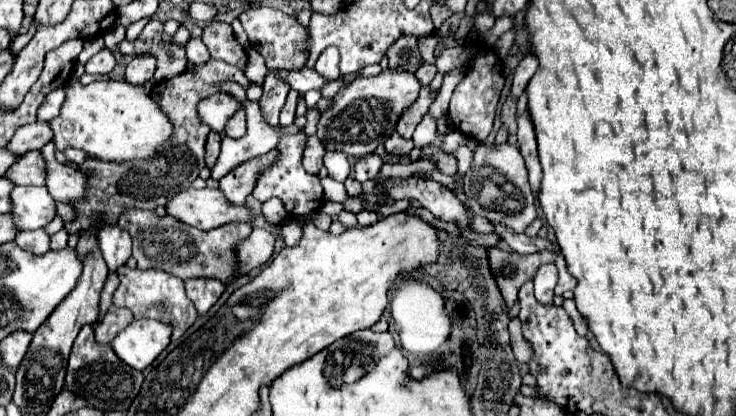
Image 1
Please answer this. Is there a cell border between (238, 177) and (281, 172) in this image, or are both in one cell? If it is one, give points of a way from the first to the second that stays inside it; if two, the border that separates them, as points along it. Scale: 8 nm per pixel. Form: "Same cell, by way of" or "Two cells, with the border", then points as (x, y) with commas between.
Two cells, with the border (252, 194), (259, 176), (278, 162), (281, 151), (278, 151), (277, 147)

